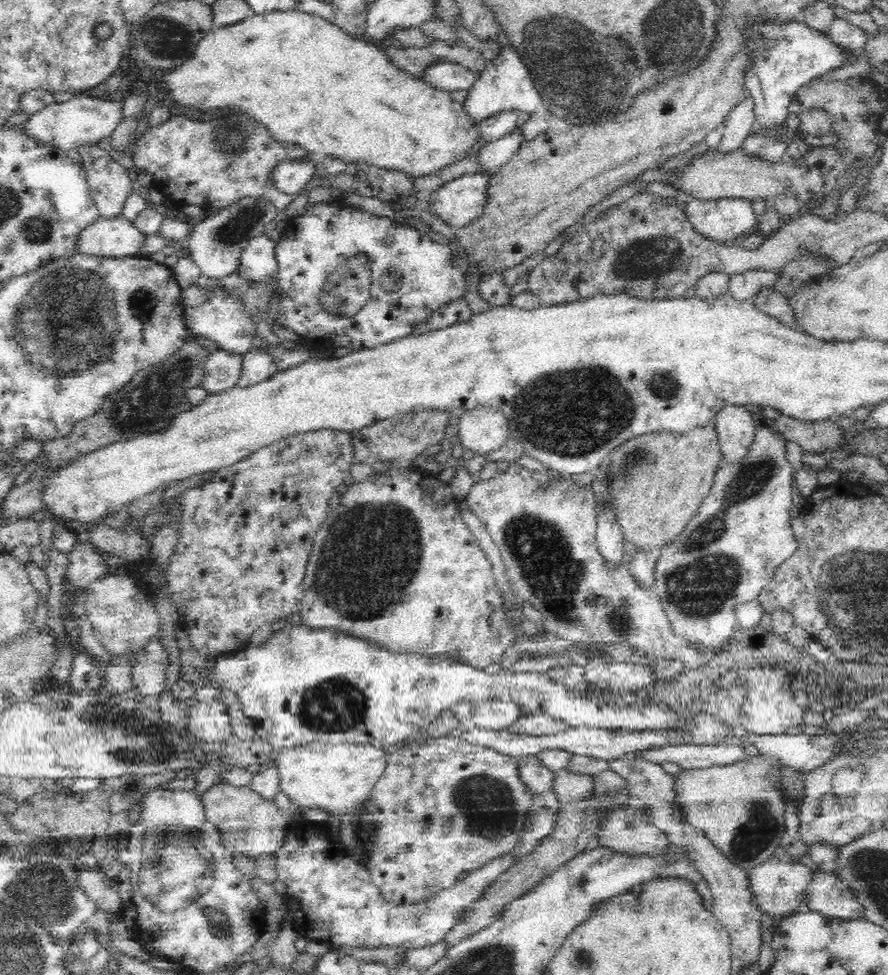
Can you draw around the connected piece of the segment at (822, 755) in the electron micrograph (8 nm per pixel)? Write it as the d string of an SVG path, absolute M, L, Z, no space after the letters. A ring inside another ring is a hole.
M740 733L736 743L743 747L743 743L753 744L760 754L780 759L788 770L798 770L807 773L820 767L828 759L832 759L838 750L838 743L849 736L825 734L808 736L808 734L768 734L758 735Z

